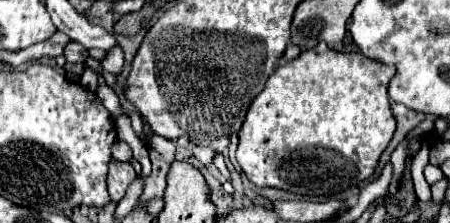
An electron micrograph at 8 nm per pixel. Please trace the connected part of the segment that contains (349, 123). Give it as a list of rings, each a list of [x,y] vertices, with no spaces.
[[[325,43],[321,45],[315,45],[313,49],[307,49],[303,51],[299,57],[295,57],[293,61],[287,61],[287,63],[281,63],[271,75],[269,75],[269,81],[265,83],[265,89],[253,99],[253,105],[243,121],[243,127],[239,131],[239,147],[237,147],[237,163],[241,167],[241,171],[247,175],[247,179],[257,185],[257,187],[277,187],[277,189],[283,189],[283,191],[291,191],[291,193],[297,193],[301,197],[307,197],[307,199],[321,199],[321,197],[331,197],[335,193],[341,193],[365,179],[369,179],[379,163],[379,157],[381,153],[387,149],[393,133],[395,133],[395,117],[391,113],[391,105],[389,105],[389,97],[387,97],[387,85],[389,81],[393,79],[395,75],[395,69],[385,65],[385,63],[379,63],[379,61],[371,61],[367,59],[363,53],[339,53],[339,51],[333,51],[329,49]]]

